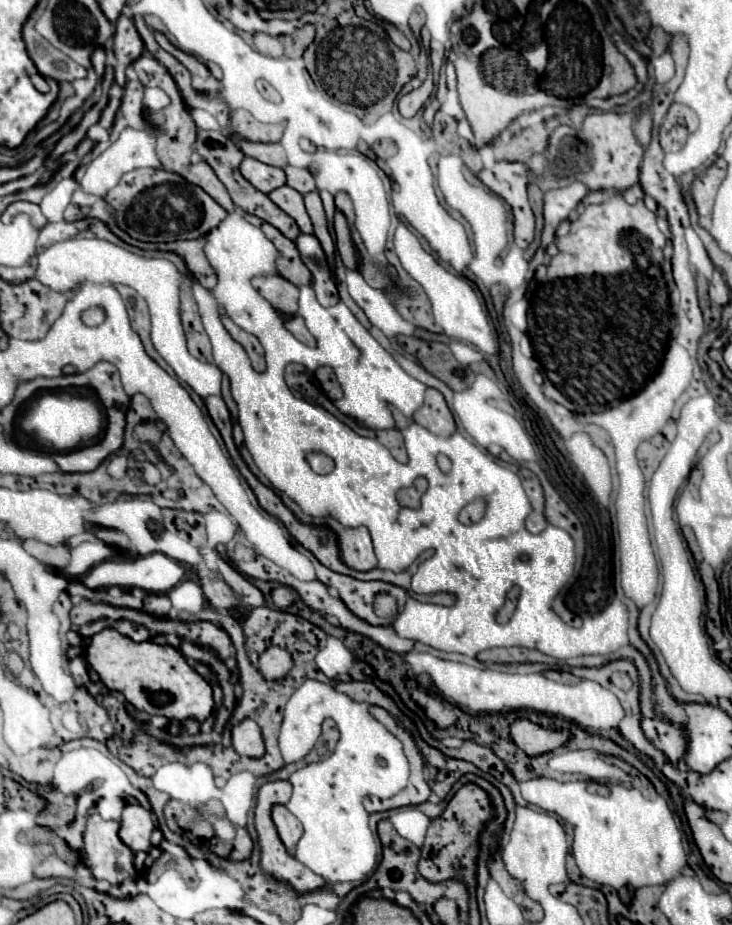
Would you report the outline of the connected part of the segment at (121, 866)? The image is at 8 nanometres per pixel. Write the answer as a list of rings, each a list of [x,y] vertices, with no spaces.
[[[92,816],[84,832],[86,866],[96,880],[106,880],[112,886],[134,876],[134,854],[118,838],[118,826],[118,822],[106,822],[100,816]]]

